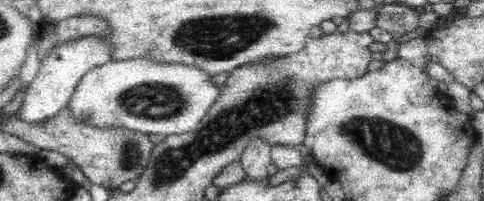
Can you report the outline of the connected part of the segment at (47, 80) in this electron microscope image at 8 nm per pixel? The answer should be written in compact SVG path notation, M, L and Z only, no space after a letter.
M86 35L80 39L66 39L64 43L54 45L40 61L38 73L28 85L19 115L30 124L37 124L56 115L62 108L67 108L67 102L87 71L112 60L114 59L111 57L111 48L107 45L106 37Z

